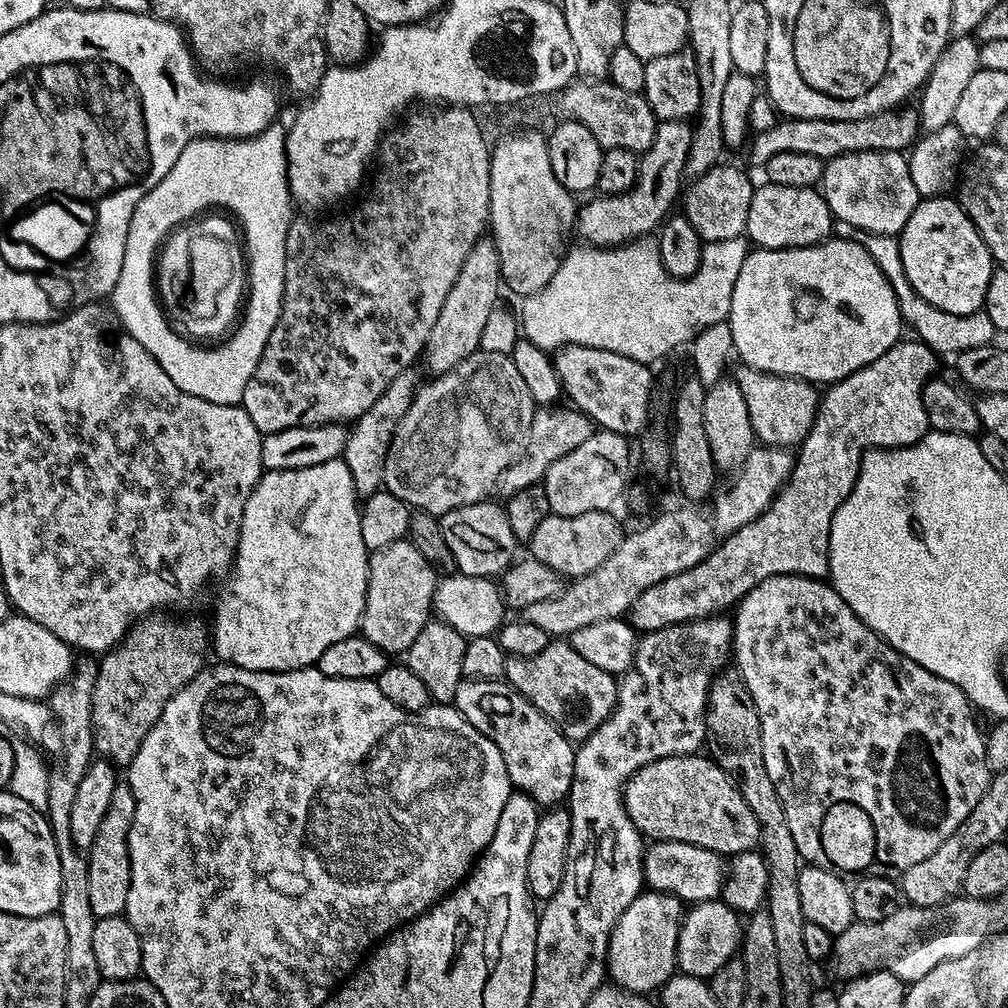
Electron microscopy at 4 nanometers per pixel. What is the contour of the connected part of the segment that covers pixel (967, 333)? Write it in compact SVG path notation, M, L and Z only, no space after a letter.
M837 219L832 223L832 234L837 239L852 239L863 245L890 282L891 288L898 298L901 319L914 328L915 332L913 333L932 352L940 356L943 356L943 354L956 356L967 349L974 349L995 341L998 334L996 327L990 321L990 316L983 309L968 315L949 314L946 310L939 310L938 307L931 306L930 303L918 295L917 291L910 285L909 279L906 278L905 267L902 266L900 241L895 235L882 235L857 230L852 224Z

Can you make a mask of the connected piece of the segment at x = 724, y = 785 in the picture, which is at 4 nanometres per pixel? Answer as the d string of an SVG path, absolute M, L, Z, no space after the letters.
M708 754L671 756L642 766L642 770L634 773L624 784L624 808L640 835L645 838L653 836L656 842L693 844L716 852L721 858L753 851L760 843L760 823L758 818L754 818L754 810L746 806L746 798L738 794L734 782L730 782L730 778Z

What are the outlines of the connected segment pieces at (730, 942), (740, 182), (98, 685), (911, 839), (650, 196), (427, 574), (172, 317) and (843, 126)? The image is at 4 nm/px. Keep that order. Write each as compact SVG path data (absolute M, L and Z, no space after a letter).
M723 899L701 900L685 911L680 921L676 967L683 975L710 978L737 955L742 939L741 917Z
M720 162L688 185L682 196L682 215L689 220L701 241L726 242L726 238L745 235L746 214L750 209L754 181L742 169Z
M149 614L139 620L115 648L99 657L92 695L92 746L113 766L127 766L142 746L146 734L158 722L166 702L178 694L205 667L204 647L210 644L206 624L200 620L175 620L172 614Z
M775 576L758 582L735 605L732 620L732 652L736 656L735 671L748 692L754 698L754 706L760 715L762 730L762 762L766 762L766 774L774 782L774 790L786 810L786 826L794 834L794 846L798 846L801 861L813 868L833 872L836 876L859 878L861 876L886 876L899 878L910 866L918 866L925 858L930 858L958 826L978 806L988 789L990 773L984 749L985 733L976 725L977 713L972 704L946 678L930 674L918 662L903 656L896 648L885 642L874 629L866 627L862 618L846 606L846 602L832 587L831 583L814 576Z
M661 120L657 123L654 142L639 157L640 169L636 175L634 186L628 192L620 192L617 196L597 195L597 200L589 204L581 203L576 214L575 235L581 236L585 245L594 248L615 248L617 244L628 244L631 240L639 240L655 233L673 211L672 203L679 201L682 196L682 184L685 179L684 166L692 136L693 125L688 120Z
M407 538L390 542L385 548L373 551L368 557L368 589L366 590L366 602L364 611L367 613L366 619L362 624L362 636L367 643L376 646L381 643L380 635L388 636L388 641L382 644L385 652L389 654L407 653L408 647L422 634L422 626L426 626L430 617L433 615L433 600L438 581L437 572L432 569L430 562L414 550L414 546Z
M273 122L265 132L248 136L244 140L226 140L218 136L191 140L182 154L178 154L178 162L174 162L170 174L166 174L166 178L162 178L162 182L158 182L154 190L144 195L130 218L130 230L126 234L126 254L122 258L122 270L110 297L111 307L124 331L142 342L154 362L158 362L158 366L162 366L162 370L170 374L170 382L174 382L174 386L178 386L178 390L186 394L206 398L206 402L240 404L243 401L246 382L250 382L250 374L254 374L262 358L262 350L266 350L266 342L280 317L286 274L286 234L294 219L294 201L288 190L285 135L285 129Z
M897 106L857 120L827 120L826 118L780 118L770 130L762 130L751 137L747 145L748 160L756 166L770 162L777 154L796 152L814 154L822 161L832 160L843 152L896 151L911 149L921 135L920 113L915 107Z

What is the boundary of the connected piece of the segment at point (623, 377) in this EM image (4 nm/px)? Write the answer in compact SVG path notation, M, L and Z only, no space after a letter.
M567 344L564 348L555 349L552 361L554 370L560 379L560 387L565 397L569 396L571 407L584 412L592 419L593 425L603 431L616 432L619 436L639 437L648 424L648 415L652 412L652 371L649 365L610 350L598 350L594 346Z

